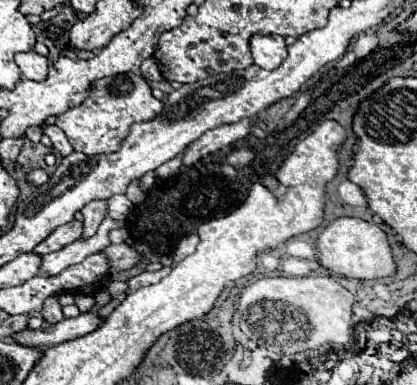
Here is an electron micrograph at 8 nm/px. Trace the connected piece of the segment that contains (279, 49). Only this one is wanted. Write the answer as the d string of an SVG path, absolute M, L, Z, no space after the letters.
M253 35L251 53L255 65L263 69L275 69L287 57L287 45L281 35Z

